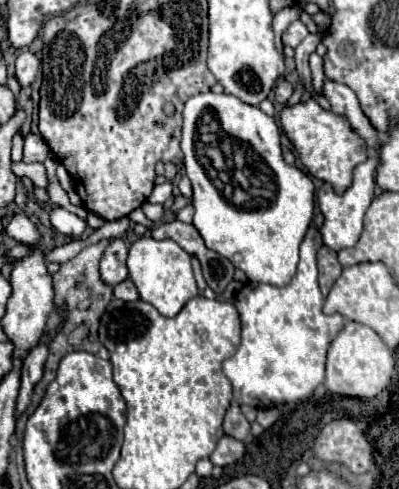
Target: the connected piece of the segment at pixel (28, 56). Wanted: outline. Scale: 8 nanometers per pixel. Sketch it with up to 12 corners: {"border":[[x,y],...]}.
{"border":[[22,50],[16,58],[16,78],[30,86],[40,70],[40,60]]}

